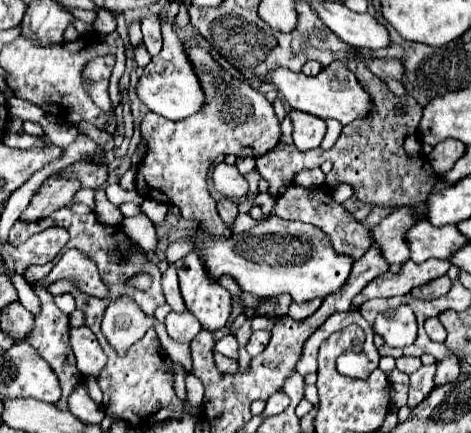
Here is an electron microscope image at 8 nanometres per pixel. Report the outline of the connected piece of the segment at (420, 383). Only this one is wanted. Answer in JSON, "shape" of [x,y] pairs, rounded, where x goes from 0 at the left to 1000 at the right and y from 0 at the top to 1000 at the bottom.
{"shape":[[[894,845],[885,859],[873,864],[873,896],[868,896],[868,942],[885,938],[911,905],[915,896],[924,896],[919,887],[919,868],[924,868],[928,845]]]}

